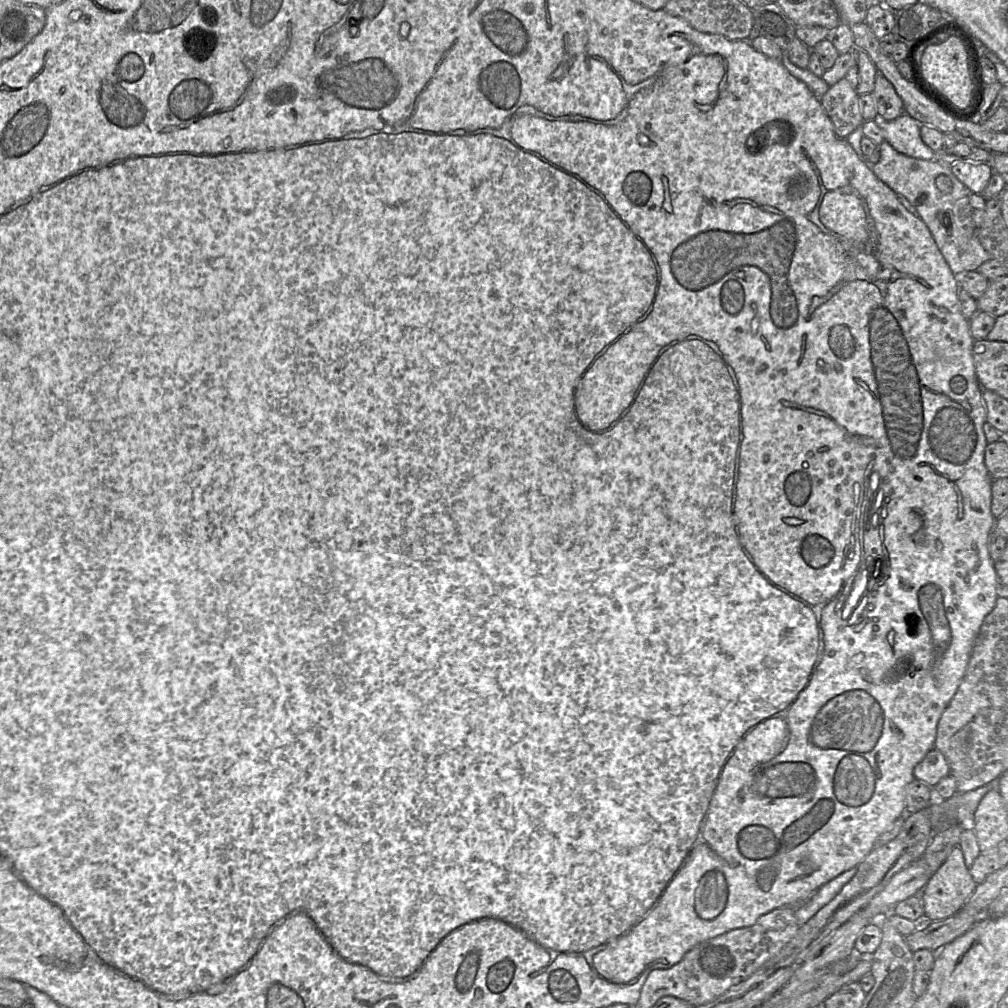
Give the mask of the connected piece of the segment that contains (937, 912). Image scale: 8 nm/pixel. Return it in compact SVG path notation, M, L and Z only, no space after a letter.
M954 847L920 892L924 920L944 920L957 913L974 892L977 883L965 865L960 847Z

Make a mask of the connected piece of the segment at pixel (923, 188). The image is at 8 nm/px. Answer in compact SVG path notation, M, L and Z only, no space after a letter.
M886 140L879 145L879 150L880 159L871 165L872 171L895 194L903 195L914 206L954 275L975 271L982 263L991 259L991 255L979 241L977 228L972 236L966 236L955 222L952 224L954 203L964 196L969 197L972 192L954 175L951 165L937 159L924 160L906 156L896 151Z

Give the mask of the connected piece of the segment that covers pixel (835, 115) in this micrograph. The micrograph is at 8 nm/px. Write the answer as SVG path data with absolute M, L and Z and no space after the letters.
M844 77L830 86L820 98L820 103L840 138L845 139L864 122L859 96Z

